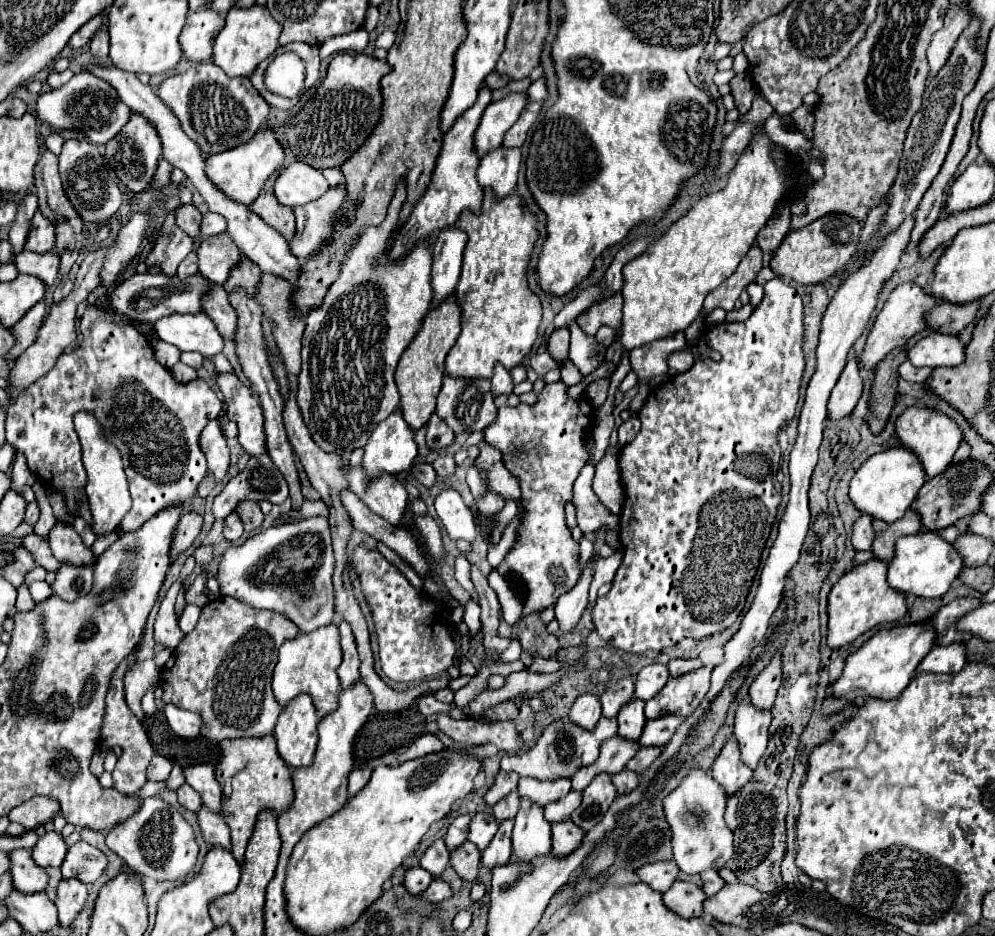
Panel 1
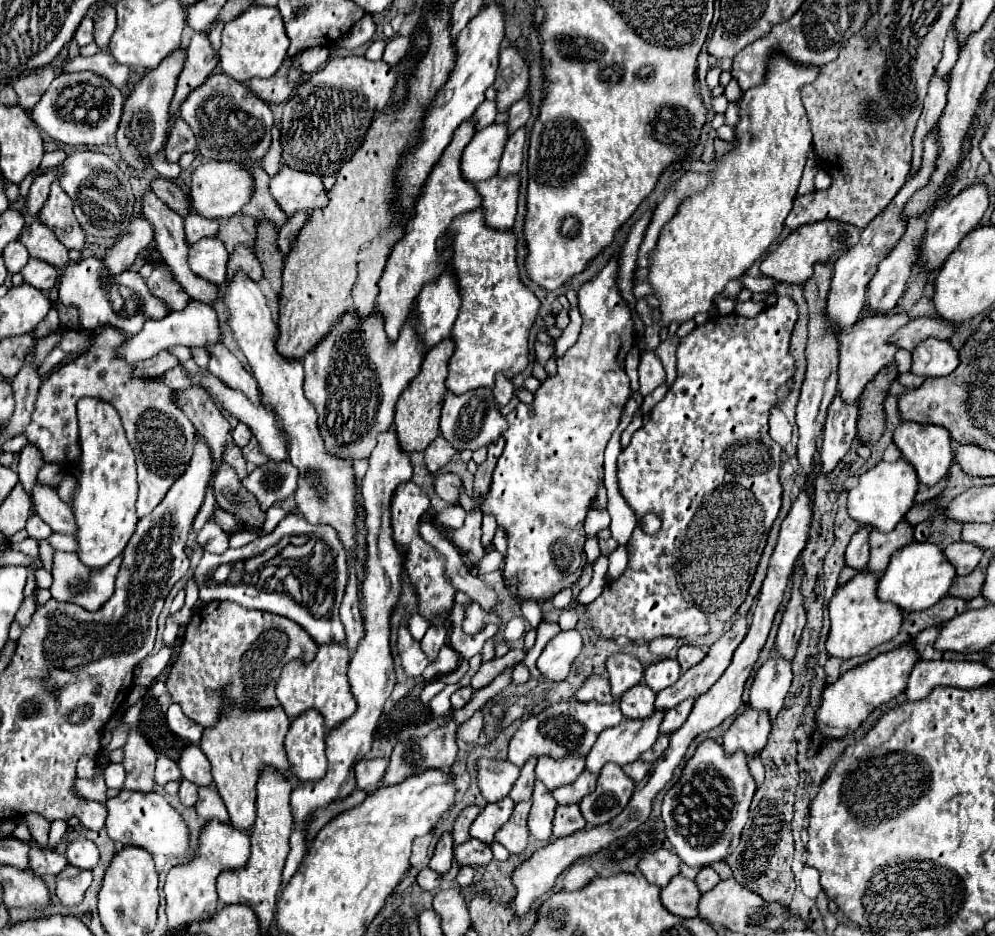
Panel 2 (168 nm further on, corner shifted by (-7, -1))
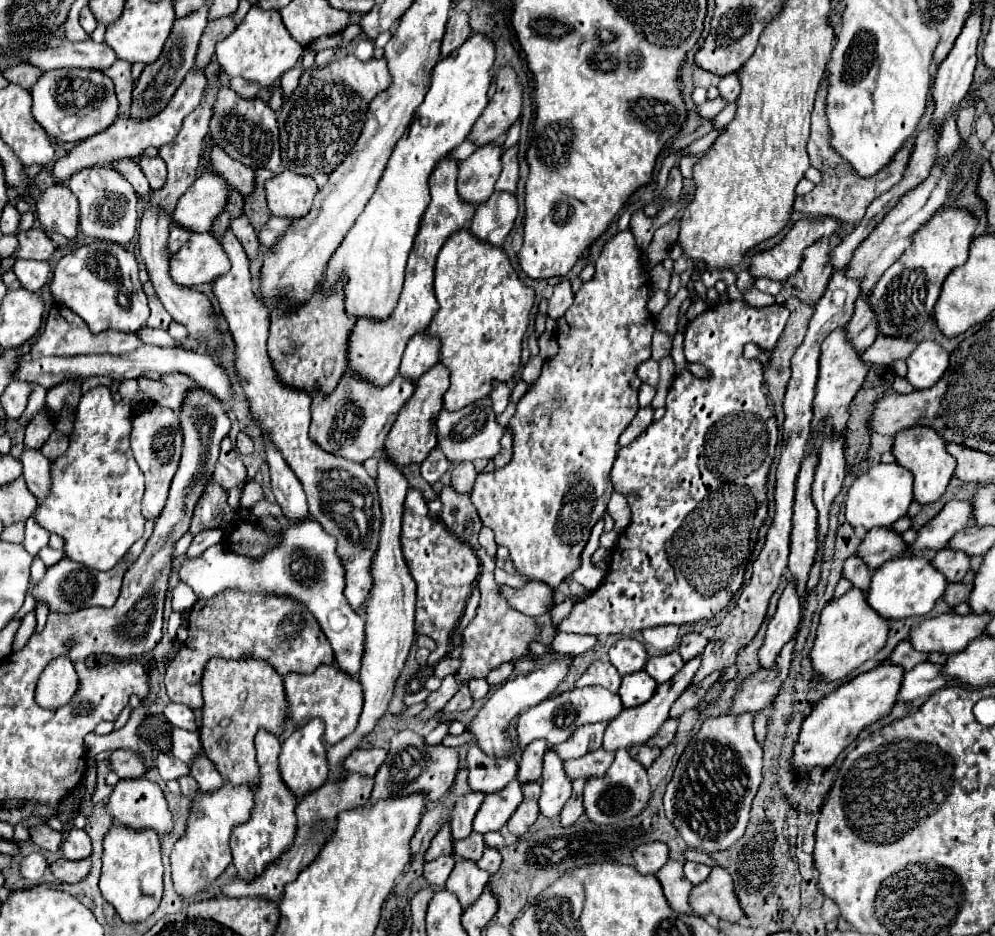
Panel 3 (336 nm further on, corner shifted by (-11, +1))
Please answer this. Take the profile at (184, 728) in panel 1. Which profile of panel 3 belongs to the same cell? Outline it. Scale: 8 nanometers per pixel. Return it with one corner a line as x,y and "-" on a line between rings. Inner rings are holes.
169,703
165,709
163,709
163,715
167,717
167,721
175,727
183,727
187,731
197,731
197,723
195,723
195,715
193,711
187,707
187,705
175,705
175,703

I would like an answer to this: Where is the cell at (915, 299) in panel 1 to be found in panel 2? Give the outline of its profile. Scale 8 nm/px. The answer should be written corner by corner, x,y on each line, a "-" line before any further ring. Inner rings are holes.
887,313
875,317
859,317
851,331
843,331
839,335
839,393
847,403
853,403
861,397
867,383
893,361
897,349
891,345
891,337
911,321
907,313

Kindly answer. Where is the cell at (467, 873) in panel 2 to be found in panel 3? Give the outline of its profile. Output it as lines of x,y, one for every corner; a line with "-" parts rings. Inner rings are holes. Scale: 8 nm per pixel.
485,847
485,851
483,851
483,857
477,861
477,865
481,867
481,869
485,869
485,871
489,871
491,875
499,869
499,865
501,865
501,853
499,853
499,849
493,849
493,847

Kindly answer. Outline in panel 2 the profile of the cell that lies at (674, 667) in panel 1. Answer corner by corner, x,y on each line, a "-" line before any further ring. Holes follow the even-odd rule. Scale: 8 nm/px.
685,645
685,647
679,649
677,661
679,661
681,669
687,671
687,669
691,669
693,665
697,665
699,661
703,661
703,657
705,657
705,651
703,651
703,649
693,647
693,645

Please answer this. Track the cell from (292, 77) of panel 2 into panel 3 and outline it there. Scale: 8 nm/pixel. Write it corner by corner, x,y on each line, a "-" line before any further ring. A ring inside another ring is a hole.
235,77
235,79
231,79
231,89
239,95
239,97
255,97
257,95
257,91
261,89
257,83
251,83
251,81
245,81
245,79
241,79
241,77

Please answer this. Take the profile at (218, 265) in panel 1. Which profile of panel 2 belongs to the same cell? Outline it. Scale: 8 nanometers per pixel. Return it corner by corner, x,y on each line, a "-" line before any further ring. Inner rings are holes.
207,237
191,245
189,251
189,267
195,275
219,285
225,281
229,253
217,237

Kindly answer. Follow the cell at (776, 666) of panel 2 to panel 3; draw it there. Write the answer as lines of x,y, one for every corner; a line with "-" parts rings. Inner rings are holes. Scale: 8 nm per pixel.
789,577
789,583
785,587
785,591
779,597
779,605
777,605
777,613
773,615
773,619
767,625
767,635
765,641
759,649
759,663
765,669
771,669
775,665
775,659
781,651
781,647
791,641
797,623
799,623
799,613
801,613
801,603
799,603
799,593
797,593
797,585
795,581

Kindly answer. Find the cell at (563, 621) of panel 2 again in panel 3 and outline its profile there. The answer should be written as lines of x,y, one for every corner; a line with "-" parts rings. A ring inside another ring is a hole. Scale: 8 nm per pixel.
557,633
551,647
555,653
561,655
581,655
589,651
597,643
597,637
587,637
587,635
575,635
575,633

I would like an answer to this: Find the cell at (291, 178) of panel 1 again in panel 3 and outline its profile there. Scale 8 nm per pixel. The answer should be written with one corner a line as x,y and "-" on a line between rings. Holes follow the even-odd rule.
291,171
271,177
263,187
271,215
289,219
305,217
317,193
317,185
311,177
301,177

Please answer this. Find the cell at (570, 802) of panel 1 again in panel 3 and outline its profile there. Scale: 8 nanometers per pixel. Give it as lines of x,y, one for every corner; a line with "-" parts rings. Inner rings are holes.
597,749
597,751
589,751
587,755
583,755
583,759
571,759
565,763
565,771
571,779
589,779
589,777
601,777
609,765
613,763
615,759
615,753
611,751
603,751

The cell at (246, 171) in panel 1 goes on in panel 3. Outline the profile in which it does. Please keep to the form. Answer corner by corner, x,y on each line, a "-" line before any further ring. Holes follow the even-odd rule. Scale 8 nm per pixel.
203,173
195,179
195,183
179,197
173,209
173,223
179,227
187,227
193,233
211,231
213,219
227,205
227,185
219,175

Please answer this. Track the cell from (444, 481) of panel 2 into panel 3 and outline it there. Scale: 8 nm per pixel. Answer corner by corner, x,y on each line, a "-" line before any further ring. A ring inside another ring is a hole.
443,487
439,495
443,503
441,519
443,523
465,543
469,543
473,549
479,549
477,535
481,531
481,519
475,511
475,505
471,503
467,493
457,493
453,487

